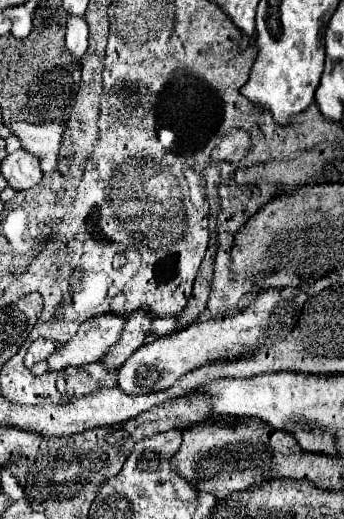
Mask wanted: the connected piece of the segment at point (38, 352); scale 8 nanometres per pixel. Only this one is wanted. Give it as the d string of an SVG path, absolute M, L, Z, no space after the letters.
M39 338L39 340L35 340L35 342L29 346L29 350L27 350L27 354L25 354L25 366L31 368L33 364L37 364L37 362L41 362L41 360L47 360L53 352L55 352L55 344L53 344L51 340Z

